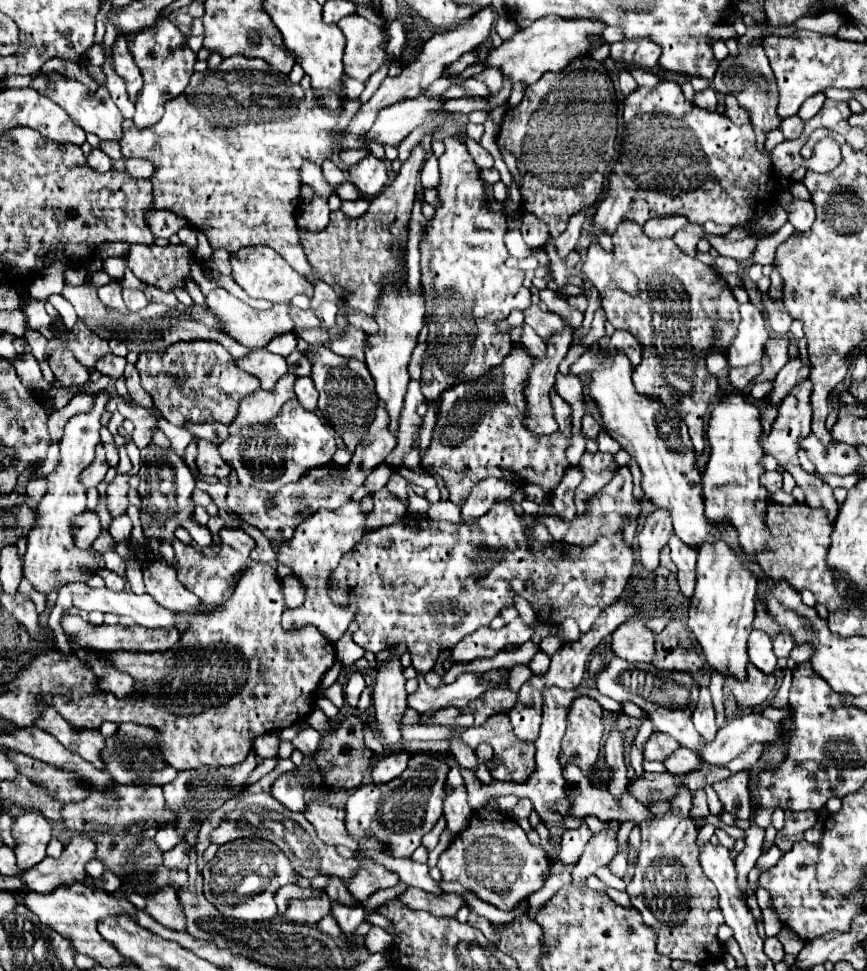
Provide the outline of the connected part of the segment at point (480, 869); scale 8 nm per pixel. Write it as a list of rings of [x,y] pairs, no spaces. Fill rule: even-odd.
[[[491,801],[487,807],[473,813],[469,827],[453,839],[451,847],[439,857],[437,867],[443,881],[457,881],[485,903],[501,911],[513,911],[519,901],[545,885],[551,861],[543,847],[531,845],[525,831]]]

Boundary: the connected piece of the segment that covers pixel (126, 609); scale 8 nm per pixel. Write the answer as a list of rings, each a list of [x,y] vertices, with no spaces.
[[[107,587],[89,589],[83,597],[73,595],[73,607],[81,611],[129,615],[137,625],[147,629],[177,625],[177,613],[159,607],[149,593],[135,595],[129,591],[111,591]]]

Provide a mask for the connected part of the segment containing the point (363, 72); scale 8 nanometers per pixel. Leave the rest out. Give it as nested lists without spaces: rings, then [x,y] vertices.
[[[347,15],[339,21],[339,29],[347,39],[345,75],[365,83],[387,59],[383,47],[383,31],[361,15]]]

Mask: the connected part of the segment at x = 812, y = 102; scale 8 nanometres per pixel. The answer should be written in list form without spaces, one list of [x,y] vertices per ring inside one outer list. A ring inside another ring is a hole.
[[[818,93],[807,99],[798,111],[798,116],[802,121],[806,121],[816,115],[822,108],[826,97],[823,93]]]

